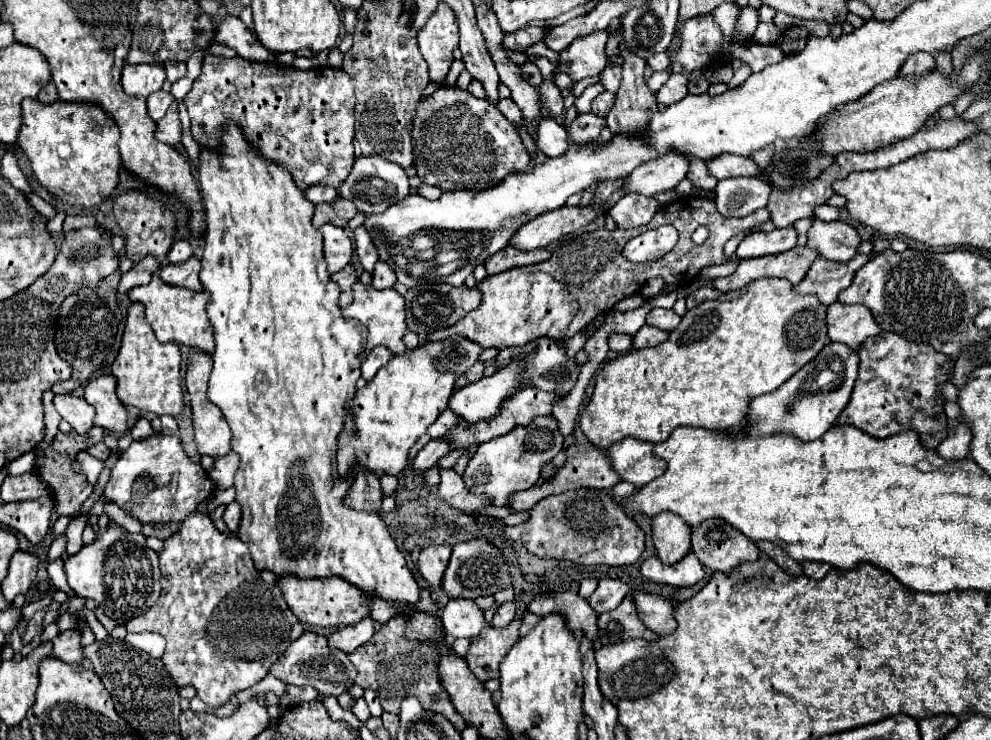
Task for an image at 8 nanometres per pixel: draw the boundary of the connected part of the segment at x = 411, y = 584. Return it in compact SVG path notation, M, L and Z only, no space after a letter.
M225 121L223 123L223 133L219 137L219 149L209 149L201 145L199 153L199 169L197 169L197 181L201 187L205 211L207 211L207 237L205 237L205 251L203 251L203 269L201 269L201 283L203 287L211 293L209 303L207 303L207 315L209 321L215 329L215 355L213 355L213 371L209 379L209 391L207 399L215 405L221 407L231 431L231 449L239 455L241 467L235 475L235 489L237 489L237 503L241 505L241 523L239 523L239 539L249 547L249 553L255 561L257 571L273 571L277 577L287 577L295 575L299 579L311 579L311 577L343 577L345 581L361 587L373 597L383 597L383 599L393 599L403 605L415 603L419 599L419 587L417 581L413 579L413 573L409 571L403 553L397 549L393 537L387 531L387 525L383 523L381 515L375 511L355 511L349 509L343 503L343 497L351 489L351 483L355 479L355 469L351 469L345 477L337 473L337 443L339 435L345 427L345 419L349 411L345 405L355 397L355 383L361 377L361 361L359 355L365 349L365 337L367 329L361 323L351 323L341 315L341 309L337 305L339 299L339 285L329 279L327 273L327 263L323 259L323 235L319 229L313 227L311 217L313 217L313 203L305 199L303 191L295 187L295 181L291 179L291 173L283 169L281 163L263 159L259 151L249 147L247 137L243 135L241 127L235 125L235 121Z

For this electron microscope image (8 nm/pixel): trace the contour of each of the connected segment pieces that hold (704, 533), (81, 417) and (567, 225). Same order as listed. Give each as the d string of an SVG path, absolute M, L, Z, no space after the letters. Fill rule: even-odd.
M709 519L691 531L693 553L703 563L703 567L711 569L713 573L729 575L729 571L741 563L759 559L755 541L747 539L741 531L721 519Z
M55 395L53 405L59 411L59 415L73 427L73 431L87 433L93 427L95 409L83 397Z
M591 205L555 209L547 215L539 215L539 219L533 219L531 223L527 223L527 227L519 227L519 231L515 231L515 239L511 239L511 247L515 247L517 251L547 247L551 241L581 229L599 215L601 209Z

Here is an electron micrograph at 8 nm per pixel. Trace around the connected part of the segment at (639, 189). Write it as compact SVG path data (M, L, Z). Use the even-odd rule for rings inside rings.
M675 151L667 153L663 159L653 159L637 167L631 175L627 175L623 183L623 191L655 197L657 193L671 191L679 185L679 181L687 175L689 159Z

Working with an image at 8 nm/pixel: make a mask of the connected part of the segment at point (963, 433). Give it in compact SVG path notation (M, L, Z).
M961 423L957 429L951 429L949 435L939 443L937 453L943 459L959 461L969 455L969 443L971 443L971 429L965 423Z

